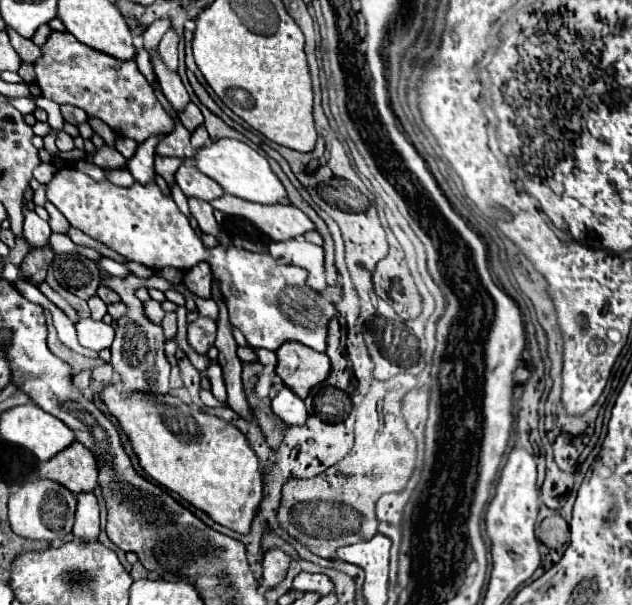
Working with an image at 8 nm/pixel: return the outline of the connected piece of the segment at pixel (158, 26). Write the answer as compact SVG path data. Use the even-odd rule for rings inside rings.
M154 21L150 27L148 27L148 31L144 33L144 47L150 51L150 49L154 49L154 47L158 47L158 43L160 43L160 39L162 39L162 35L164 35L164 31L170 27L170 21Z

